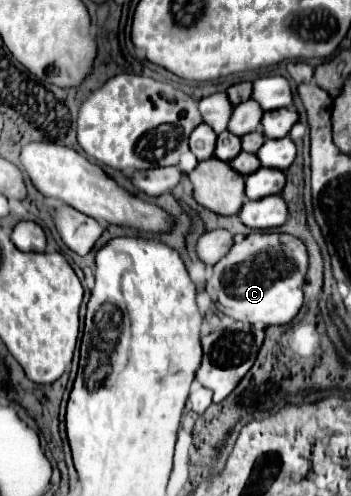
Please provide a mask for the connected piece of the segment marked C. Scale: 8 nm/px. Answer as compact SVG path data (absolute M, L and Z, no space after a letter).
M222 228L206 232L196 244L200 260L206 266L214 266L212 278L206 284L206 292L210 294L216 308L226 316L254 326L288 324L304 302L302 286L306 284L308 272L308 250L304 242L282 232L254 232L242 242L236 242L234 246L232 244L232 234Z

